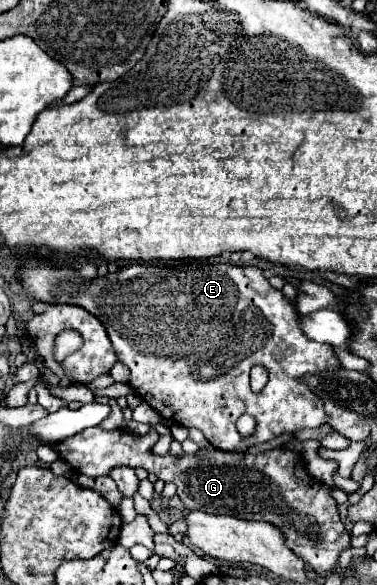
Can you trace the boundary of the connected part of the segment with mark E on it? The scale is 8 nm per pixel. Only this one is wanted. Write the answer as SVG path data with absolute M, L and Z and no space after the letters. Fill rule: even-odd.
M28 259L22 263L22 281L24 281L24 289L28 291L30 297L34 299L40 299L40 301L46 301L46 303L70 303L70 305L80 305L84 309L88 309L92 315L96 315L106 331L108 331L108 337L114 345L114 351L118 355L118 361L122 361L124 365L130 367L130 385L140 393L140 397L152 405L154 409L158 409L158 413L164 417L164 419L172 419L184 427L196 427L196 429L202 429L206 435L206 441L216 447L216 449L226 449L226 451L246 451L250 445L258 445L258 443L264 443L264 441L270 441L282 433L290 433L294 435L296 431L302 431L302 429L314 429L314 427L320 427L320 425L326 425L330 421L330 415L328 411L324 409L324 401L312 393L308 387L304 387L300 383L300 377L306 375L306 373L312 373L312 375L320 375L320 373L334 373L334 371L340 371L342 365L334 353L334 349L326 343L316 343L312 339L308 339L302 331L302 315L296 307L296 301L290 301L284 297L282 291L274 289L268 279L262 275L262 271L258 267L236 267L236 265L202 265L202 263L176 263L176 265L126 265L122 267L120 273L116 275L104 275L104 277L96 277L94 281L84 281L76 269L72 267L54 267L50 261L42 261L42 259ZM254 365L262 365L266 371L268 371L268 383L266 387L260 391L260 393L254 393L250 389L250 369ZM242 413L248 413L256 419L256 429L250 437L242 437L236 429L236 419L242 415Z

